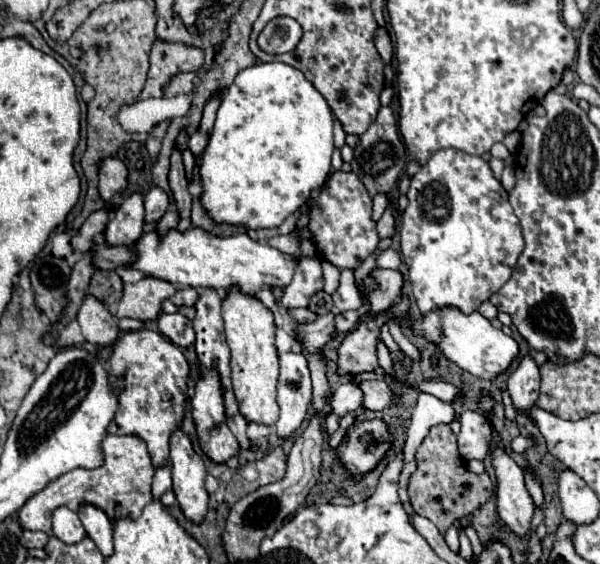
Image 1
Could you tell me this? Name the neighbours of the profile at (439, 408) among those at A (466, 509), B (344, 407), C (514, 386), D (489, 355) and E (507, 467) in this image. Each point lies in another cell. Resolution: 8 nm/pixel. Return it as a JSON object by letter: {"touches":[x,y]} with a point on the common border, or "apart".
{"A":{"touches":[415,458]},"B":"apart","C":"apart","D":"apart","E":"apart"}

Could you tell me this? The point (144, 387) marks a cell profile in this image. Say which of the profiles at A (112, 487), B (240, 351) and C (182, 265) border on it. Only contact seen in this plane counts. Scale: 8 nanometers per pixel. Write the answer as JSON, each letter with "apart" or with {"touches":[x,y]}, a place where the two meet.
{"A":{"touches":[141,440]},"B":"apart","C":"apart"}

